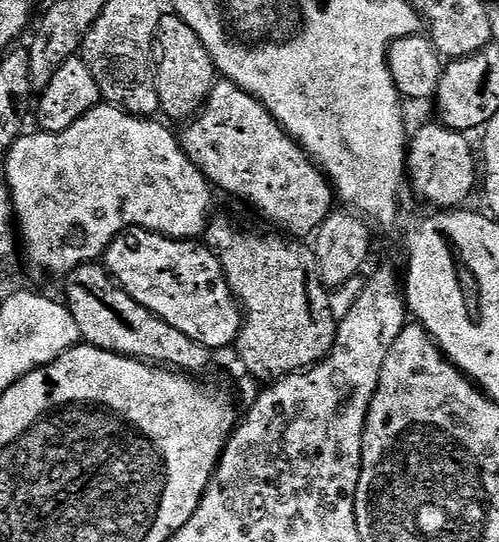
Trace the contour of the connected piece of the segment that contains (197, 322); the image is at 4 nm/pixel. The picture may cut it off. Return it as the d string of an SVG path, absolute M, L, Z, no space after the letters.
M129 227L106 247L104 264L136 302L183 331L190 339L213 350L226 348L238 339L243 309L230 288L218 255L205 243L173 240L147 228Z

